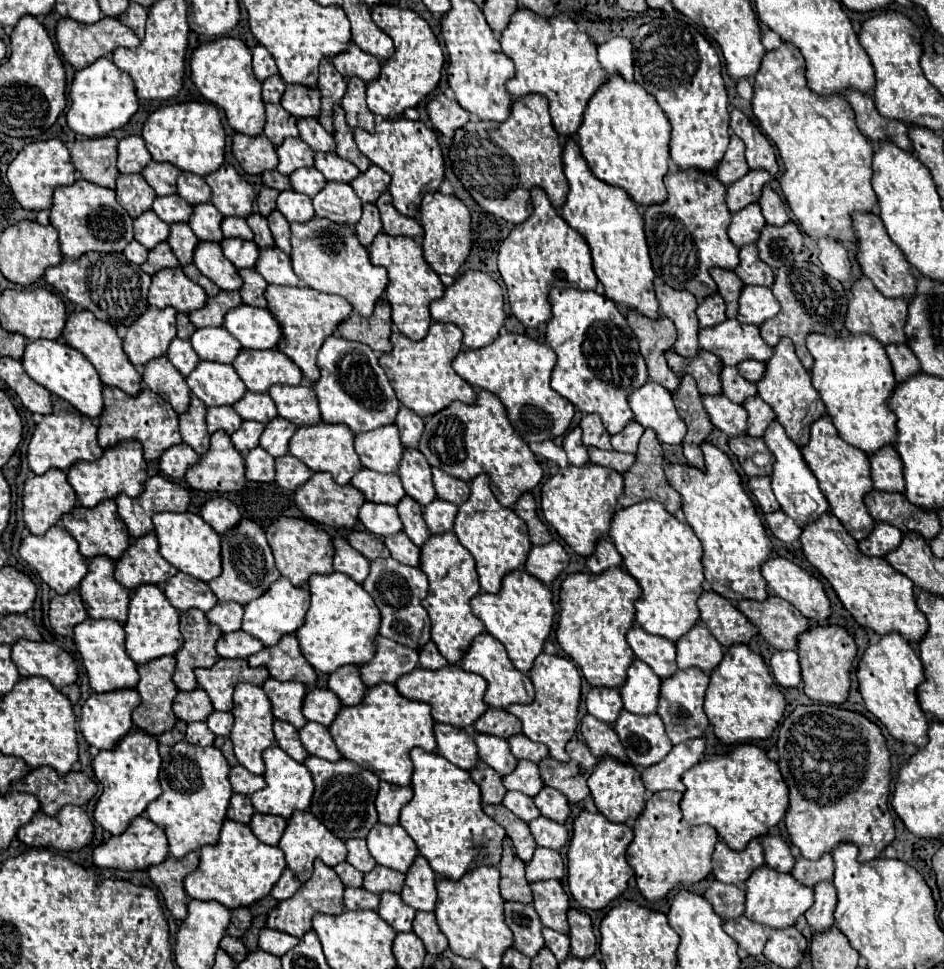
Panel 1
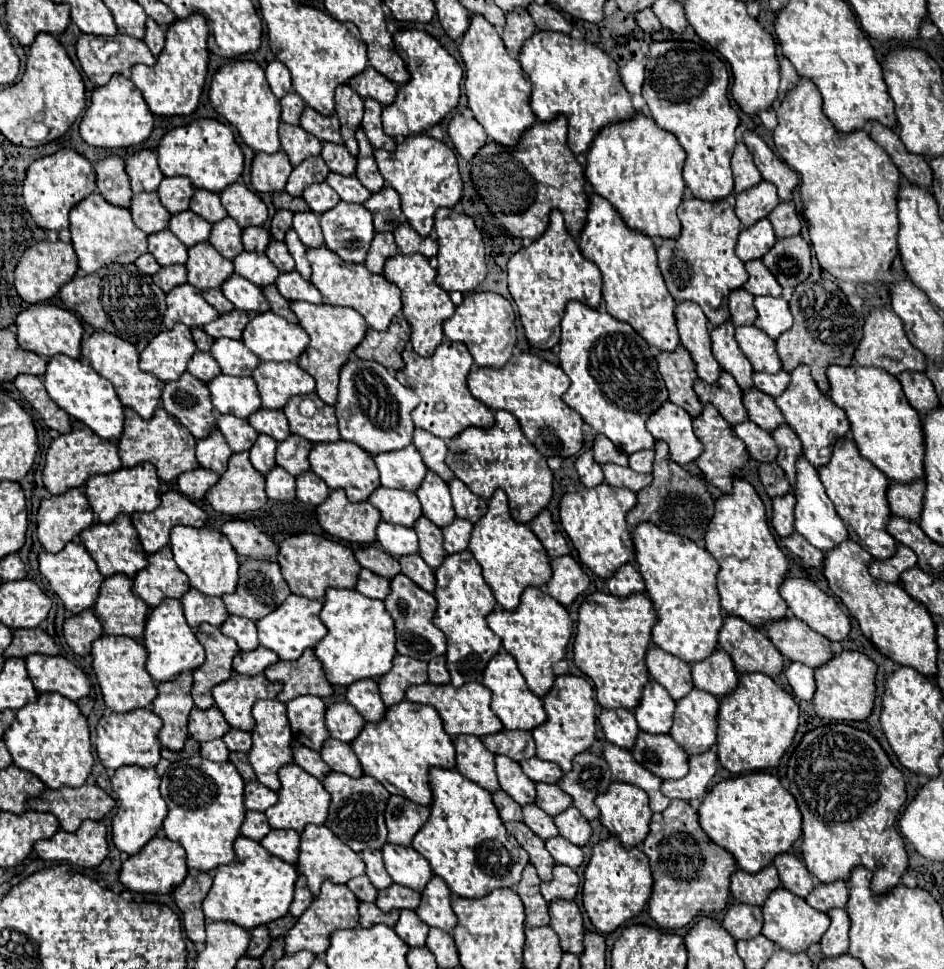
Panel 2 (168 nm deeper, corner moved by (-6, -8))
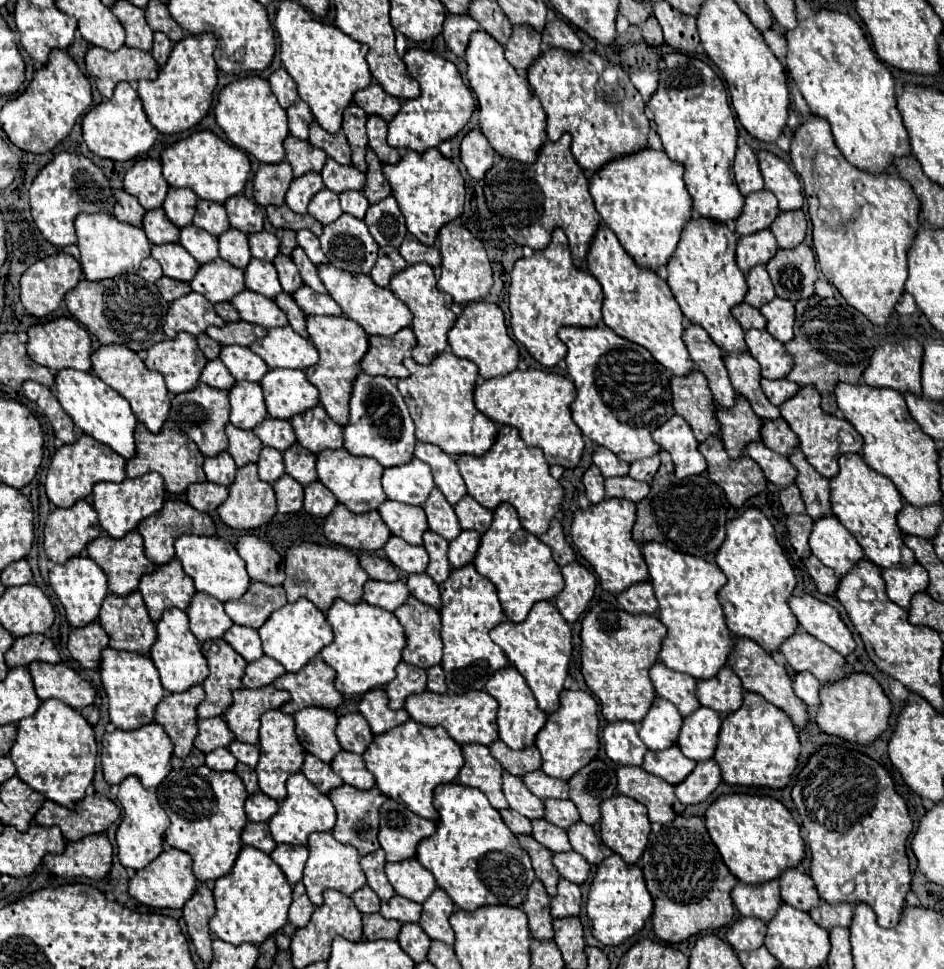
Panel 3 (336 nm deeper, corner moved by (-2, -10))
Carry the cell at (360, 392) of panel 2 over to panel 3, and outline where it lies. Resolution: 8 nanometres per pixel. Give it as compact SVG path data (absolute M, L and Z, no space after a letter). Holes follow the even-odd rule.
M360 372L352 384L350 416L342 428L344 448L356 456L368 456L378 460L384 468L404 464L414 456L414 424L408 406L398 392L396 384L388 376L370 376Z

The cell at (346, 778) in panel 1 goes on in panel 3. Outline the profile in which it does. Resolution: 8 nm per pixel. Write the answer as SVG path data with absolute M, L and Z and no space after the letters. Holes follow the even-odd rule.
M342 784L338 786L336 790L328 792L336 812L338 812L338 818L336 818L336 826L332 828L332 836L342 842L342 844L350 844L358 850L360 856L366 856L370 854L372 850L378 850L380 844L378 844L378 832L380 832L380 806L384 804L386 796L374 786L370 790L358 790L354 786L348 786L348 784Z

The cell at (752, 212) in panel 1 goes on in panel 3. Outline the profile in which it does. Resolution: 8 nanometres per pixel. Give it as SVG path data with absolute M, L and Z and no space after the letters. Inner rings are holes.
M770 230L754 232L754 234L742 236L738 240L736 262L742 272L748 272L756 264L766 264L774 256L776 250L778 250L778 244L776 244L776 238L772 236Z

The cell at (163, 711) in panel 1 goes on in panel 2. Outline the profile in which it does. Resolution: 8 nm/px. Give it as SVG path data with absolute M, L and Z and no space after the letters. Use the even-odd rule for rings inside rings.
M186 672L172 682L158 684L158 696L152 702L152 712L164 722L160 730L160 742L174 752L180 752L188 738L188 716L194 708L190 690L192 672Z

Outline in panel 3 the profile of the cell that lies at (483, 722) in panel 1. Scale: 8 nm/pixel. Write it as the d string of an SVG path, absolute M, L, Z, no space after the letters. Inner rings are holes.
M496 740L488 748L490 748L490 754L510 774L524 776L526 772L532 772L532 770L538 770L540 768L540 752L534 746L522 748L522 750L512 750L502 740Z

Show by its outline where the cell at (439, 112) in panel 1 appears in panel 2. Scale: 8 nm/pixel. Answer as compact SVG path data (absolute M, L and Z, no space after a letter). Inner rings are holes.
M466 116L452 118L452 122L448 124L448 136L452 138L456 152L468 162L478 154L480 146L488 144L488 136L484 128L474 118L466 118Z

